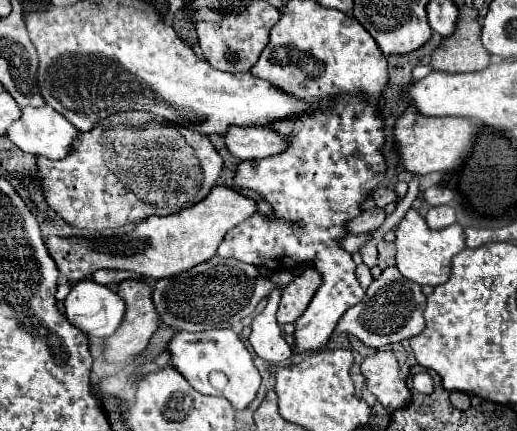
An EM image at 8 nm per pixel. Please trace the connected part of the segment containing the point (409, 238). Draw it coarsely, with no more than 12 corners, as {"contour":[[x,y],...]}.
{"contour":[[409,209],[397,225],[401,275],[437,287],[465,249],[463,227],[433,231]]}

